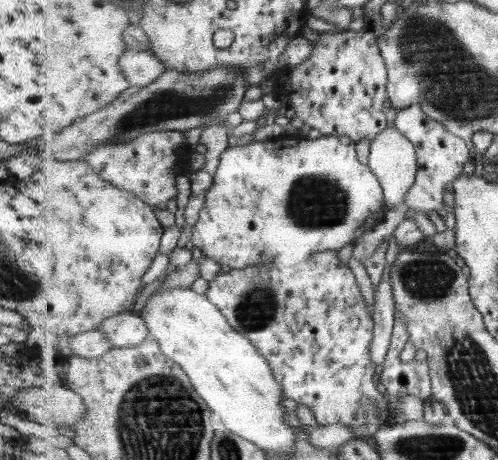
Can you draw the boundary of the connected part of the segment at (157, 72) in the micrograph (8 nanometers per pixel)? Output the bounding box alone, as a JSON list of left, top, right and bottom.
[120,49,166,87]

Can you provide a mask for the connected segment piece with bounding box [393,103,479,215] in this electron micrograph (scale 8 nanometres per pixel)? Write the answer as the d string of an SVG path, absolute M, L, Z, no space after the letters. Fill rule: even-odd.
M419 103L399 109L393 123L399 132L413 142L417 152L417 178L415 185L407 193L405 206L428 215L441 209L447 210L444 202L449 184L453 185L463 175L463 166L467 166L467 162L479 158L473 142L467 142L464 138L459 138L458 134L453 134L442 120L431 118Z

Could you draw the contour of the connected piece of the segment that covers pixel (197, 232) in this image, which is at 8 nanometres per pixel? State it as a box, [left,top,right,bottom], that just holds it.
[191,135,386,269]

